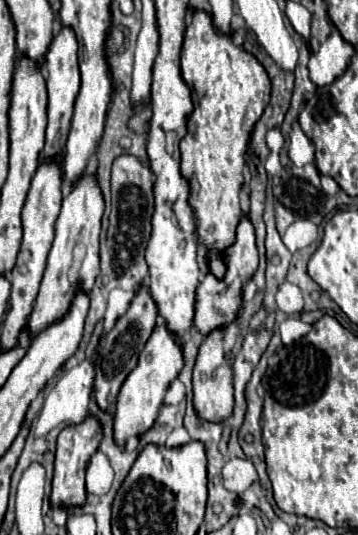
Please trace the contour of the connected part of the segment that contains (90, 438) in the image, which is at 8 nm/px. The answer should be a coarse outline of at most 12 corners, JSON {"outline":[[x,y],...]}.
{"outline":[[87,415],[57,437],[51,505],[85,503],[85,467],[103,439]]}

